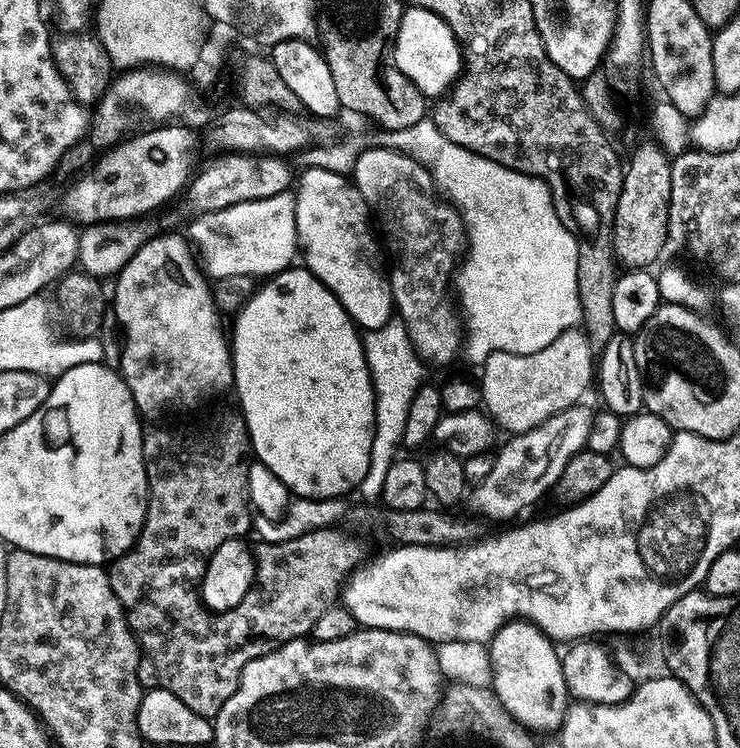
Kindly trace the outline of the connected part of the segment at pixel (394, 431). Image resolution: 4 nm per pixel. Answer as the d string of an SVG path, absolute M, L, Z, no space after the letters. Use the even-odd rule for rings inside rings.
M389 322L382 328L365 331L362 339L366 362L372 375L372 385L376 391L376 433L372 435L370 446L370 467L358 492L368 500L366 502L374 502L380 497L387 471L390 470L393 460L397 459L399 452L396 451L401 451L410 401L420 389L420 385L425 383L426 368L423 363L418 362L416 351L408 343L408 331L399 322Z

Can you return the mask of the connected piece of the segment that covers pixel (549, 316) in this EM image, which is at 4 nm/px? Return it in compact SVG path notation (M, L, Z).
M431 118L419 120L414 126L410 126L406 130L398 130L397 132L387 131L384 137L378 140L378 144L379 147L393 148L396 152L405 152L407 156L414 158L432 175L432 181L436 183L437 189L460 210L460 216L464 220L464 227L466 229L466 259L463 261L462 267L458 272L458 292L460 288L461 300L459 300L459 303L462 305L462 312L466 317L466 332L468 335L466 340L466 356L468 352L469 358L476 363L476 366L483 365L485 358L495 352L518 354L519 356L534 354L538 350L550 346L550 342L554 342L554 338L558 338L564 332L573 331L581 323L576 237L572 235L570 230L566 230L566 226L562 226L562 222L556 213L556 207L552 201L550 190L543 180L539 180L536 176L527 176L521 172L510 170L506 166L502 166L498 162L478 154L474 148L463 148L454 142L450 142L450 138L446 138L446 134L442 134L442 130L438 130L438 126Z

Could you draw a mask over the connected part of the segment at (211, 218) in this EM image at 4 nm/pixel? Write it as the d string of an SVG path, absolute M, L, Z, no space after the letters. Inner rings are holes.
M286 190L280 194L262 199L252 199L250 202L240 202L237 206L226 210L211 211L195 217L189 224L187 239L193 246L201 271L213 281L224 277L250 276L253 278L271 278L293 265L294 256L299 251L297 238L296 195Z

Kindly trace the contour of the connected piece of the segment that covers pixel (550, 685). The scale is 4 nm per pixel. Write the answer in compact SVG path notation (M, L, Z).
M523 618L504 624L487 645L492 664L491 689L506 710L531 730L559 729L568 712L570 693L562 674L561 653L545 632Z

